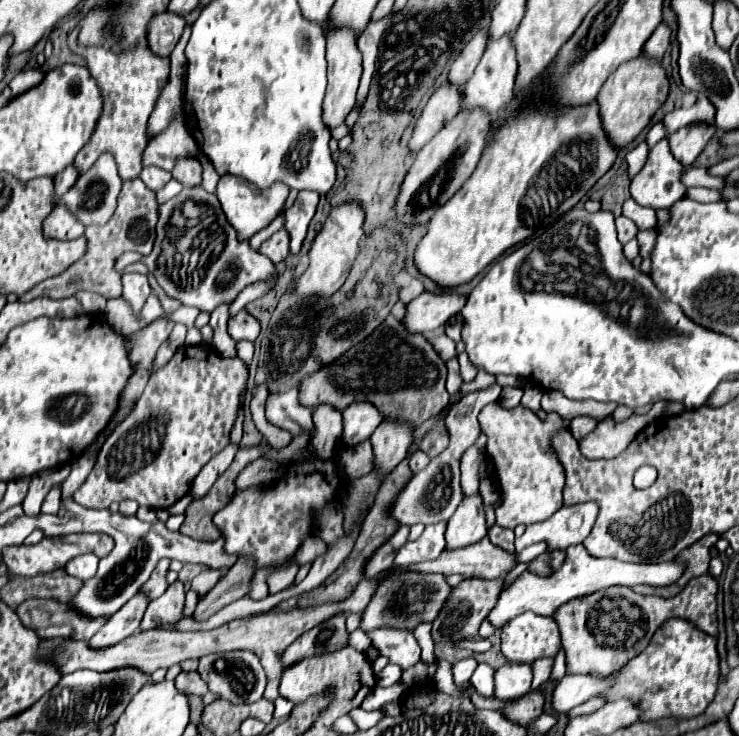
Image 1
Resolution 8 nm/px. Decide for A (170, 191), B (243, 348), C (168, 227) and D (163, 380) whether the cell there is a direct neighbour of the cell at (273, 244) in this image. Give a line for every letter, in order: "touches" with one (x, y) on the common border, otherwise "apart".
A: apart
B: apart
C: touches (267, 257)
D: apart

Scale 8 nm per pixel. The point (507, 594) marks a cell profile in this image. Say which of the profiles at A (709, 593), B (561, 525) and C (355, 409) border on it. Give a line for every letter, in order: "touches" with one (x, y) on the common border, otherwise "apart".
A: touches (591, 593)
B: touches (574, 544)
C: apart

